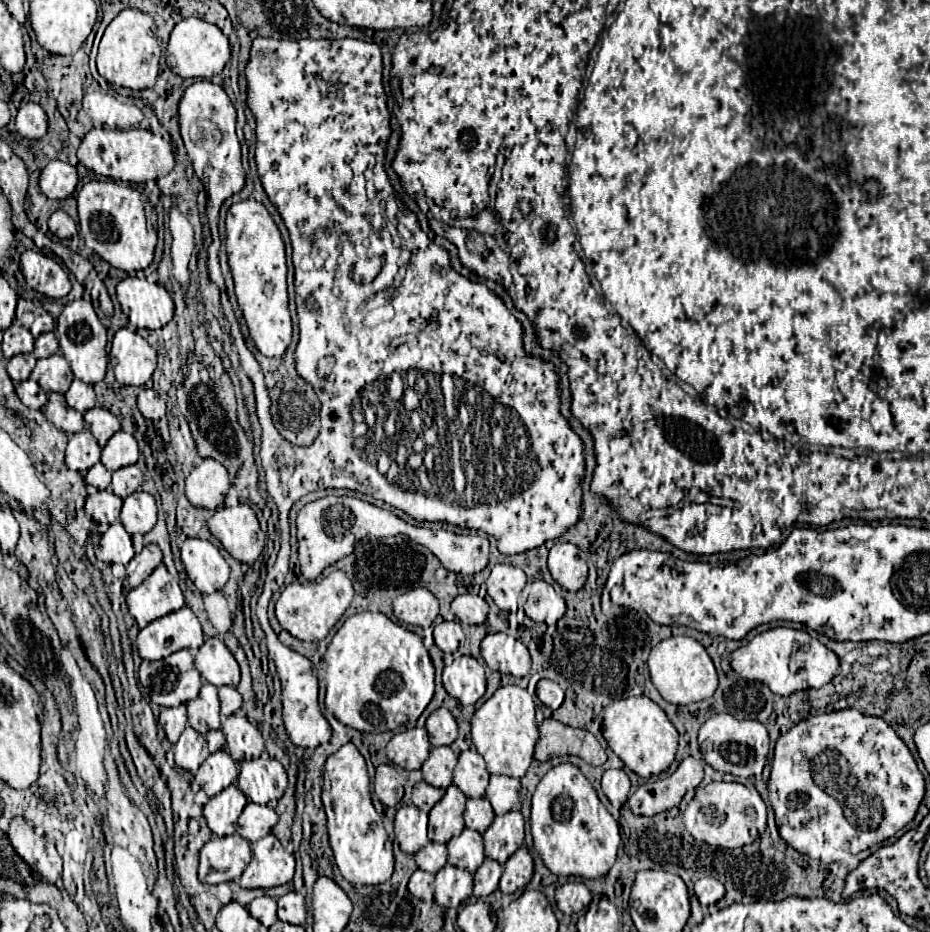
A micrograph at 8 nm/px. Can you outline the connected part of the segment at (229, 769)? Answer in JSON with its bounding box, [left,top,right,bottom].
[195,750,239,798]

